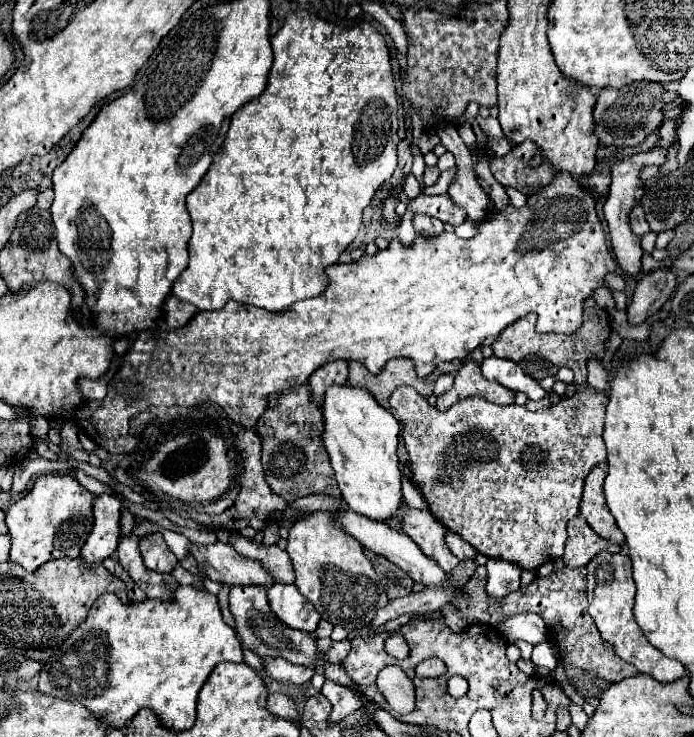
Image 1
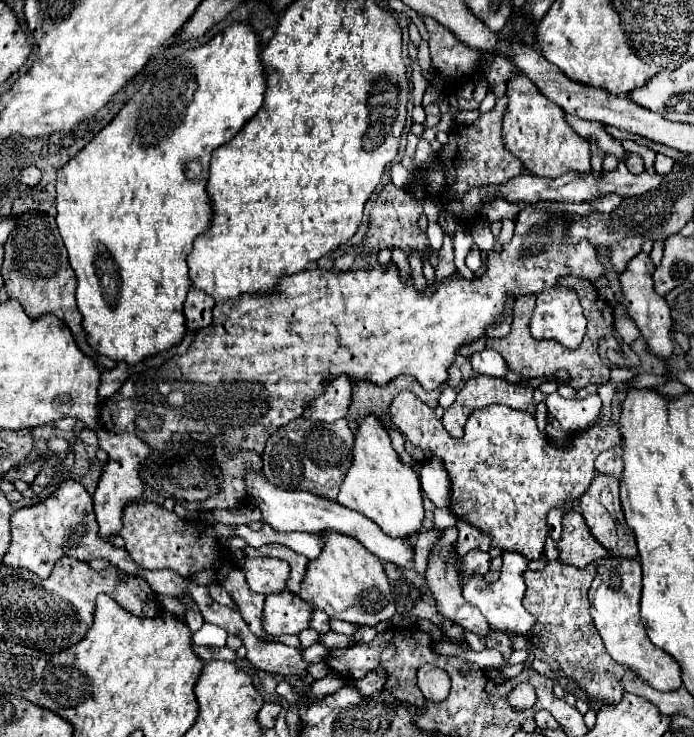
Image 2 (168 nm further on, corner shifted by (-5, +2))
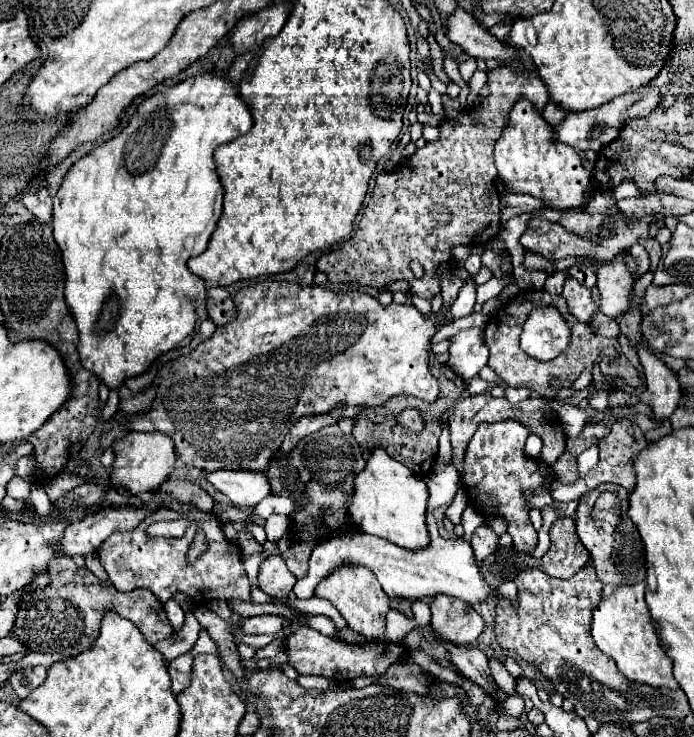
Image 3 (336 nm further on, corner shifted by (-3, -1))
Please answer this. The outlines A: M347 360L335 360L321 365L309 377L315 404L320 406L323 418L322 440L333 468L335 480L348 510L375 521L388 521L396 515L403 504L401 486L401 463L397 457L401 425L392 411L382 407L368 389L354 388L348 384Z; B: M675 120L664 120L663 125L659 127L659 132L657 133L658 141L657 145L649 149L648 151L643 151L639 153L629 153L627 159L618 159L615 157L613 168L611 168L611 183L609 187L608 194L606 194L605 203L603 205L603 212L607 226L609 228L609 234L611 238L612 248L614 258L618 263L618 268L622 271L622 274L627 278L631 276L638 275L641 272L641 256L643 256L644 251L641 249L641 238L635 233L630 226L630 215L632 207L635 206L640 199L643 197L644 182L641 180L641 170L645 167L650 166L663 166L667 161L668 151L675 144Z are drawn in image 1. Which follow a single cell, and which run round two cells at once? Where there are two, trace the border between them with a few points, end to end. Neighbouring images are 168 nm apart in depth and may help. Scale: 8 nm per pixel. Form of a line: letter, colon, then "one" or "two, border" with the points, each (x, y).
A: two, border (347, 383), (331, 384), (324, 391), (320, 405)
B: one

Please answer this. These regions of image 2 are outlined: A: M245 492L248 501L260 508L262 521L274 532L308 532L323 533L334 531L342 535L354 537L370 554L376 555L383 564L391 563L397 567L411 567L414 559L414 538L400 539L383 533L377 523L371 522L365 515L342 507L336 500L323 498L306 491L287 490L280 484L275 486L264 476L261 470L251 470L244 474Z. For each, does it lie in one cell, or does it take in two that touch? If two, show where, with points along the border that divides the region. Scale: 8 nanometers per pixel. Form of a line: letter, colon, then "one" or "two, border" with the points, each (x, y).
A: one

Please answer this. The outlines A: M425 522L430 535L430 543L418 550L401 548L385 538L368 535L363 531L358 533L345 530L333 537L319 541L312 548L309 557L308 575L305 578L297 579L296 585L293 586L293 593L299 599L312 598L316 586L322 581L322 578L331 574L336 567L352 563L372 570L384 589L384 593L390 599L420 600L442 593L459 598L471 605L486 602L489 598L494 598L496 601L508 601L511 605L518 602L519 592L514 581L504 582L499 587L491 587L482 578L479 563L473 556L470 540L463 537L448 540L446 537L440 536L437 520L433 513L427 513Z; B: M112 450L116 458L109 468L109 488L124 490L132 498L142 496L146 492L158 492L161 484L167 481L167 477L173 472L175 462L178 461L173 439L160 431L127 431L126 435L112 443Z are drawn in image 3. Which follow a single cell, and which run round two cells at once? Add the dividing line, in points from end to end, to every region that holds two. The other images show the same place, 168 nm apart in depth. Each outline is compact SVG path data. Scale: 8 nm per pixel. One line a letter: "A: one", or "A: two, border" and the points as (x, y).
A: one
B: one

